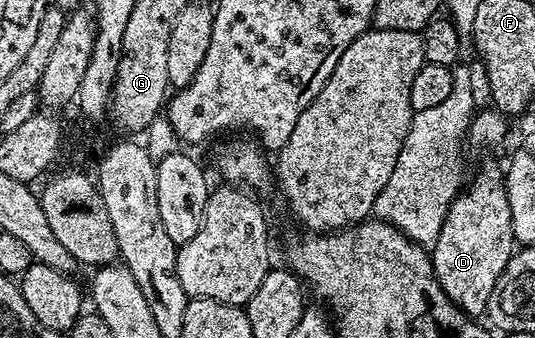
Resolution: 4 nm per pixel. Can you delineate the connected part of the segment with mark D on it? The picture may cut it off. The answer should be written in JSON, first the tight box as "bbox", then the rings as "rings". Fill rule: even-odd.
{"bbox":[430,164,516,318],"rings":[[[482,164],[478,173],[470,180],[470,185],[463,187],[450,203],[448,214],[444,218],[444,226],[440,226],[440,238],[436,238],[430,252],[430,260],[434,263],[434,276],[438,285],[448,294],[451,304],[455,304],[461,312],[471,318],[478,318],[489,309],[490,295],[494,293],[500,274],[504,274],[504,266],[513,258],[516,241],[512,230],[512,210],[508,206],[508,190],[506,177],[501,167],[494,164]]]}

